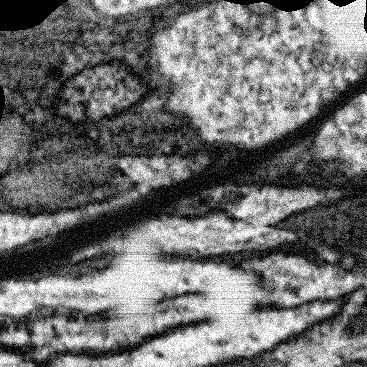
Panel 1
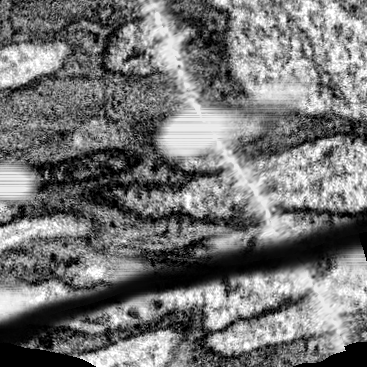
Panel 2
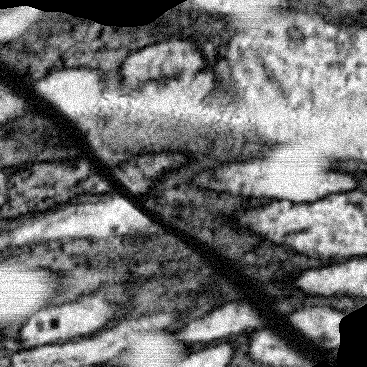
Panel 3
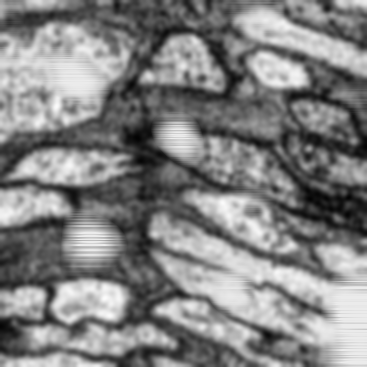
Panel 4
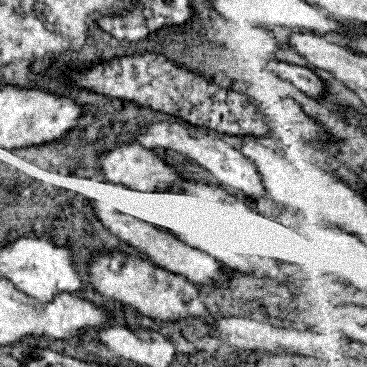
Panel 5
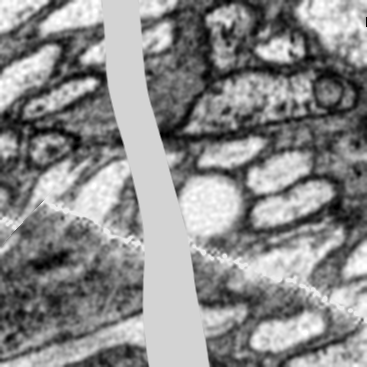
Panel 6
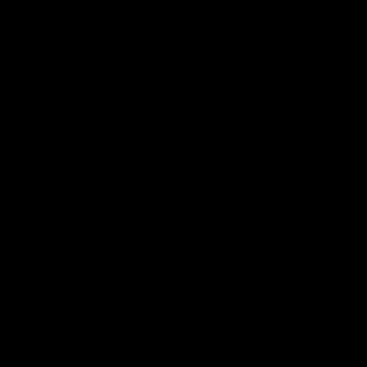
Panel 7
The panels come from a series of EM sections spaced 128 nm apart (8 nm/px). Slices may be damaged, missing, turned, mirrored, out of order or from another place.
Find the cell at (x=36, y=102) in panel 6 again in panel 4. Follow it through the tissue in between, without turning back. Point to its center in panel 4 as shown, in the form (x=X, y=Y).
(x=332, y=121)

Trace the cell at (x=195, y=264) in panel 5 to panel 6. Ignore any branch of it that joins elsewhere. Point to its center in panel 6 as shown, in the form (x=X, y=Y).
(x=296, y=205)

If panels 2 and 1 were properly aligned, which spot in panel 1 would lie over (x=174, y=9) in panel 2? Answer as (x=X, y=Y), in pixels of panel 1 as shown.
(x=165, y=59)

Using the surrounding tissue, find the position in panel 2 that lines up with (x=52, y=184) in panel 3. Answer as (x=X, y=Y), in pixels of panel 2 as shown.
(x=42, y=183)

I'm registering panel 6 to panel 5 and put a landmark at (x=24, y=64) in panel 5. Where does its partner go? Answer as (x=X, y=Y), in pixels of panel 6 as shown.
(x=363, y=87)

